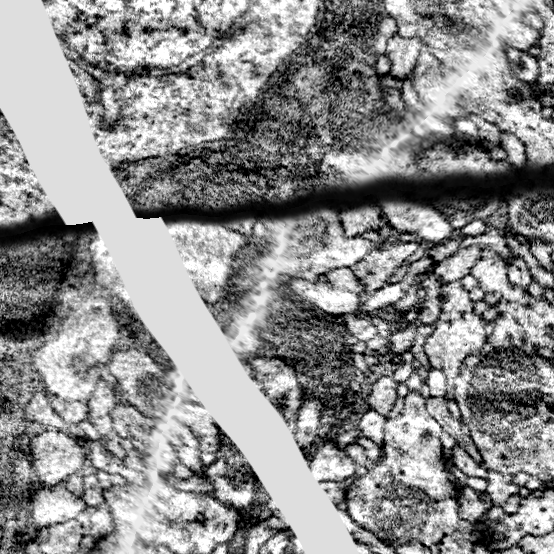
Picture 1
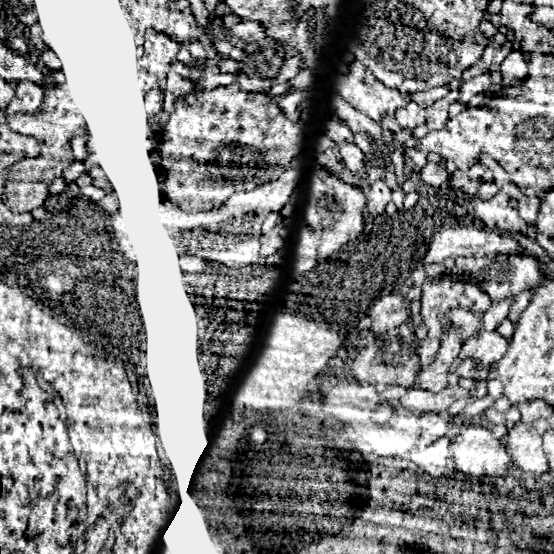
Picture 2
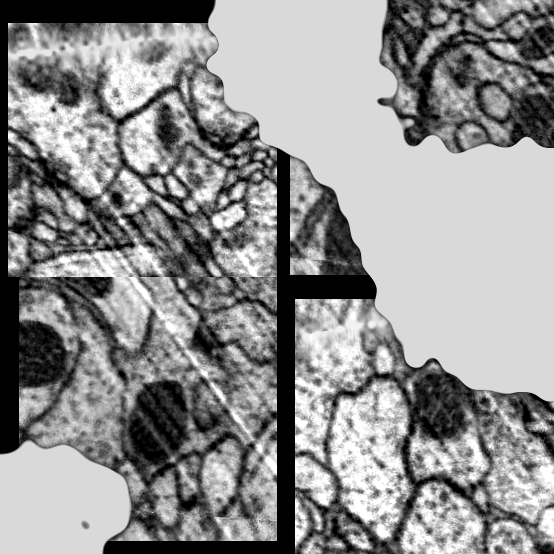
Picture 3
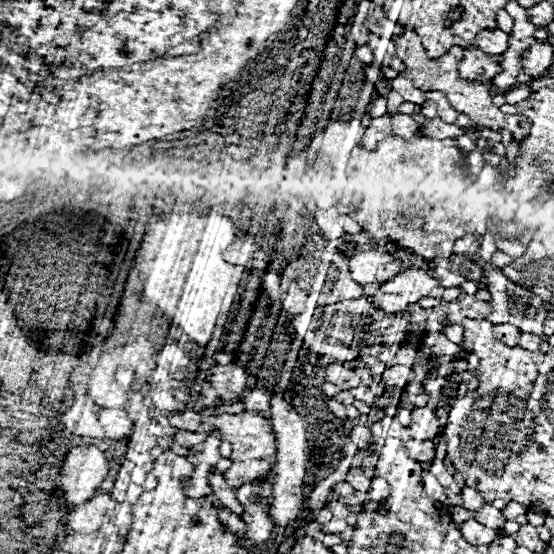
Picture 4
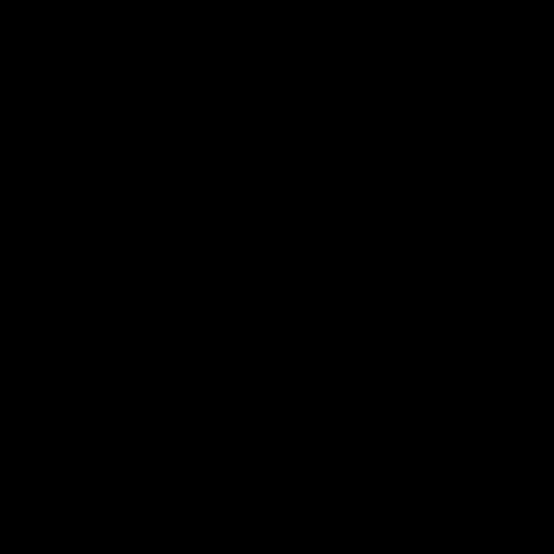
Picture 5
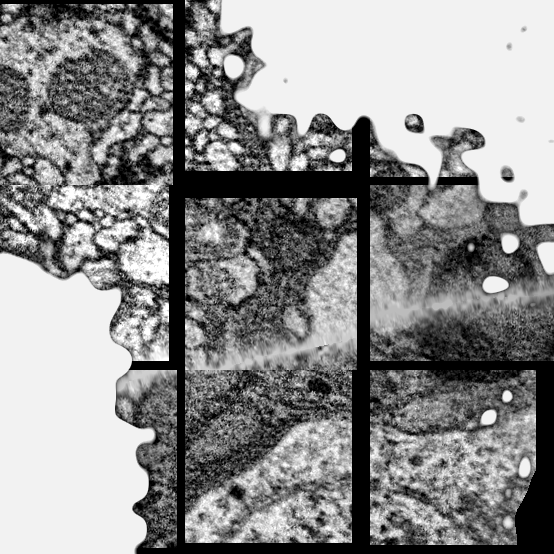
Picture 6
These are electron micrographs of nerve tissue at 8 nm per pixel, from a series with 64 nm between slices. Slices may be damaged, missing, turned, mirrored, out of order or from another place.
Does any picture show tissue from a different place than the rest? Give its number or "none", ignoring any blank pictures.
3

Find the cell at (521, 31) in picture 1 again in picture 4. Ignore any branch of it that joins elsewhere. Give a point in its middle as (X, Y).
(493, 44)

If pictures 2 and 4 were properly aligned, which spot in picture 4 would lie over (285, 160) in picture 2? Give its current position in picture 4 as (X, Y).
(410, 241)

